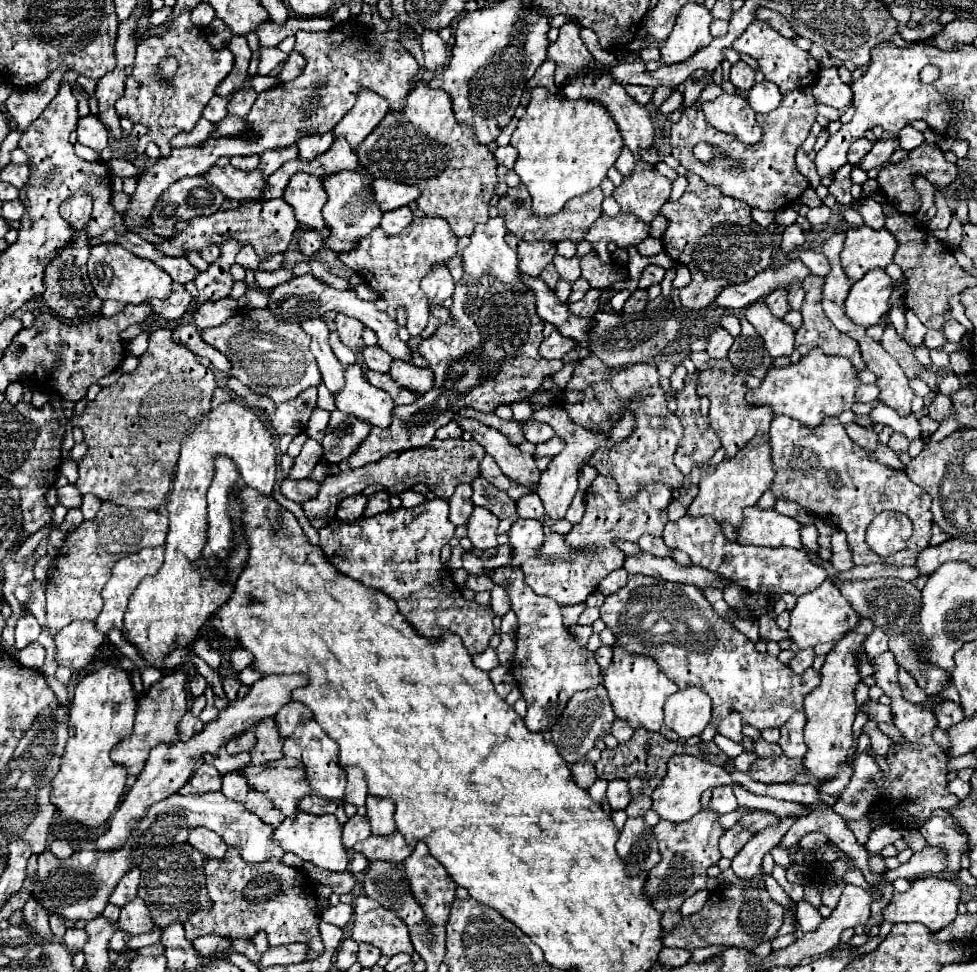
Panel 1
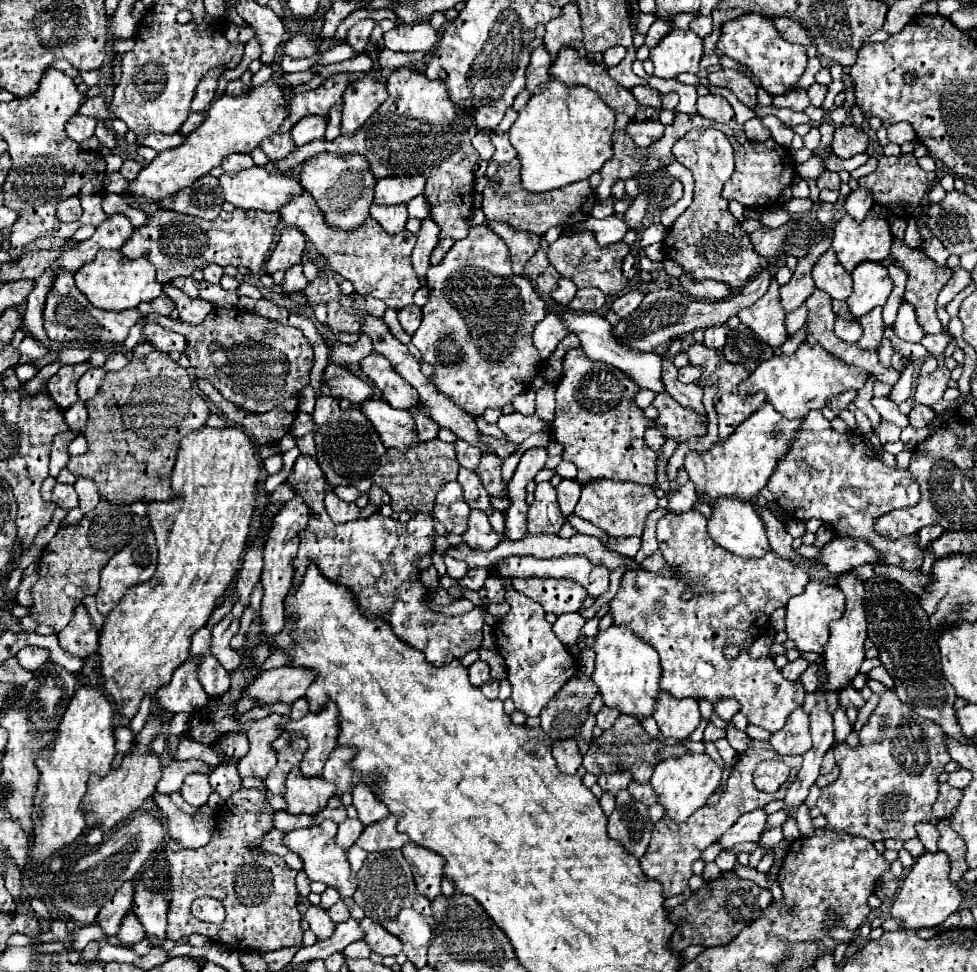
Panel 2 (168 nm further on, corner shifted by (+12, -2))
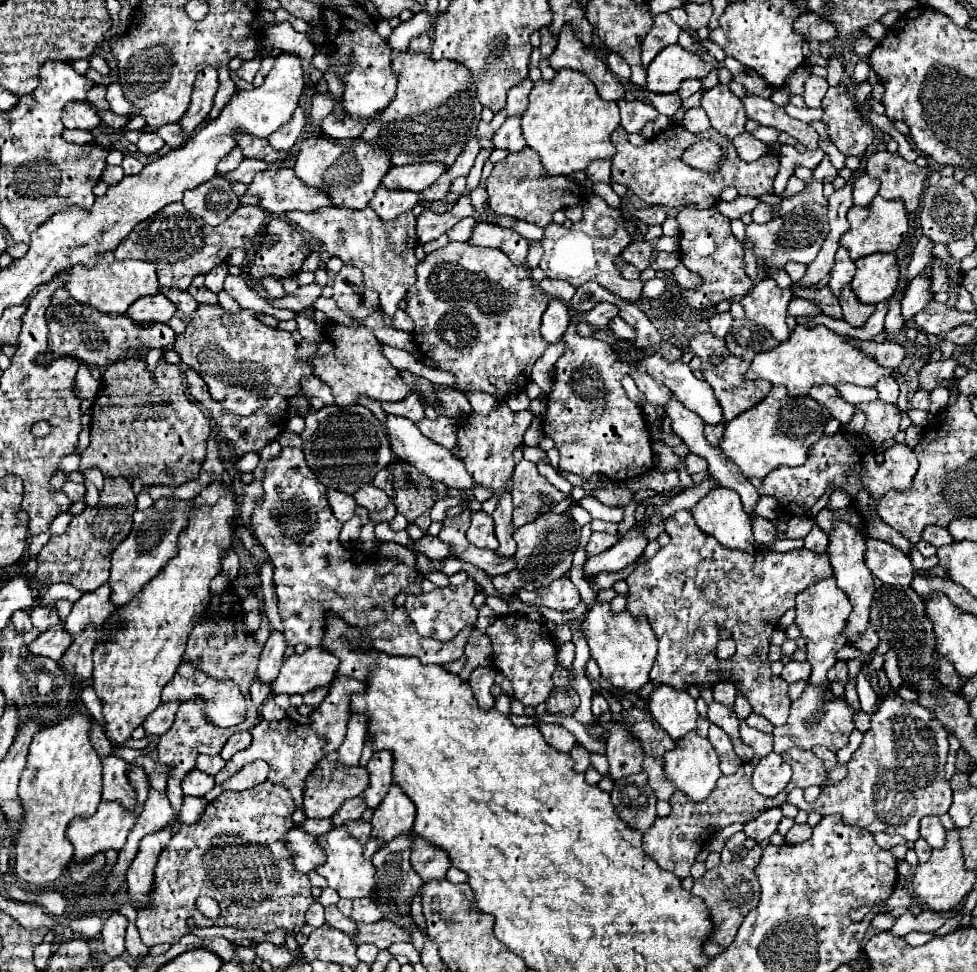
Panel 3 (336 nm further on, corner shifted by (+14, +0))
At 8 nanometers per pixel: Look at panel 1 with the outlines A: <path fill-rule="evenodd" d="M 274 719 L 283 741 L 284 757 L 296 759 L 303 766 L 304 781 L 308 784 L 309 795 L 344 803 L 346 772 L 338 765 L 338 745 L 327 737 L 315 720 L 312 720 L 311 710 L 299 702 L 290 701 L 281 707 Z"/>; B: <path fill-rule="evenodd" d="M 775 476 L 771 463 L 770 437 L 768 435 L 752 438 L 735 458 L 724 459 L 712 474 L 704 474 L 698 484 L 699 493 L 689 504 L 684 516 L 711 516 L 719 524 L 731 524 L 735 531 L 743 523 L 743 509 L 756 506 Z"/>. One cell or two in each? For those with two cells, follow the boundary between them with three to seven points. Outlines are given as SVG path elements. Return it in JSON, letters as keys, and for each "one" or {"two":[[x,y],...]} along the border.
{"A":{"two":[[311,718],[309,721],[299,725],[283,742]]},"B":"one"}

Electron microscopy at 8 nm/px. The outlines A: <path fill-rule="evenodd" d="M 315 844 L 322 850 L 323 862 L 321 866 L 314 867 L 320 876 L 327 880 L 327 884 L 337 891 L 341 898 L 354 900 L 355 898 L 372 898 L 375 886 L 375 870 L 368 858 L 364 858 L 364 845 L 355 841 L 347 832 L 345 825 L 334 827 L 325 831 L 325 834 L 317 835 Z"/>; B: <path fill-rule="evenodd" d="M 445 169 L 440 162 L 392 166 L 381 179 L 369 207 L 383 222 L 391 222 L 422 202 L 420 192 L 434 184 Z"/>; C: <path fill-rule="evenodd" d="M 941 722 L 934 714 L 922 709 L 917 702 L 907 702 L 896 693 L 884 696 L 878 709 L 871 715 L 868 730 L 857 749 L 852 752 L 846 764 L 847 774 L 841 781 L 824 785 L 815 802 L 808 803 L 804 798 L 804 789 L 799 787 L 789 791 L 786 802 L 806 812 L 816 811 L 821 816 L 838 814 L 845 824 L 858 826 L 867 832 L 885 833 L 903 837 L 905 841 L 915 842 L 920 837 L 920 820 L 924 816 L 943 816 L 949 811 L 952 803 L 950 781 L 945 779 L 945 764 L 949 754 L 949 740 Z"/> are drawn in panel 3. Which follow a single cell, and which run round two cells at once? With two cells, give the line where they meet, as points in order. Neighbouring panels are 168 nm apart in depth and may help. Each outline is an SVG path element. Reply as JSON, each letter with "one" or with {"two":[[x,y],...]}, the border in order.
{"A":"one","B":{"two":[[380,185],[386,186],[389,189],[406,189],[419,193]]},"C":"one"}

